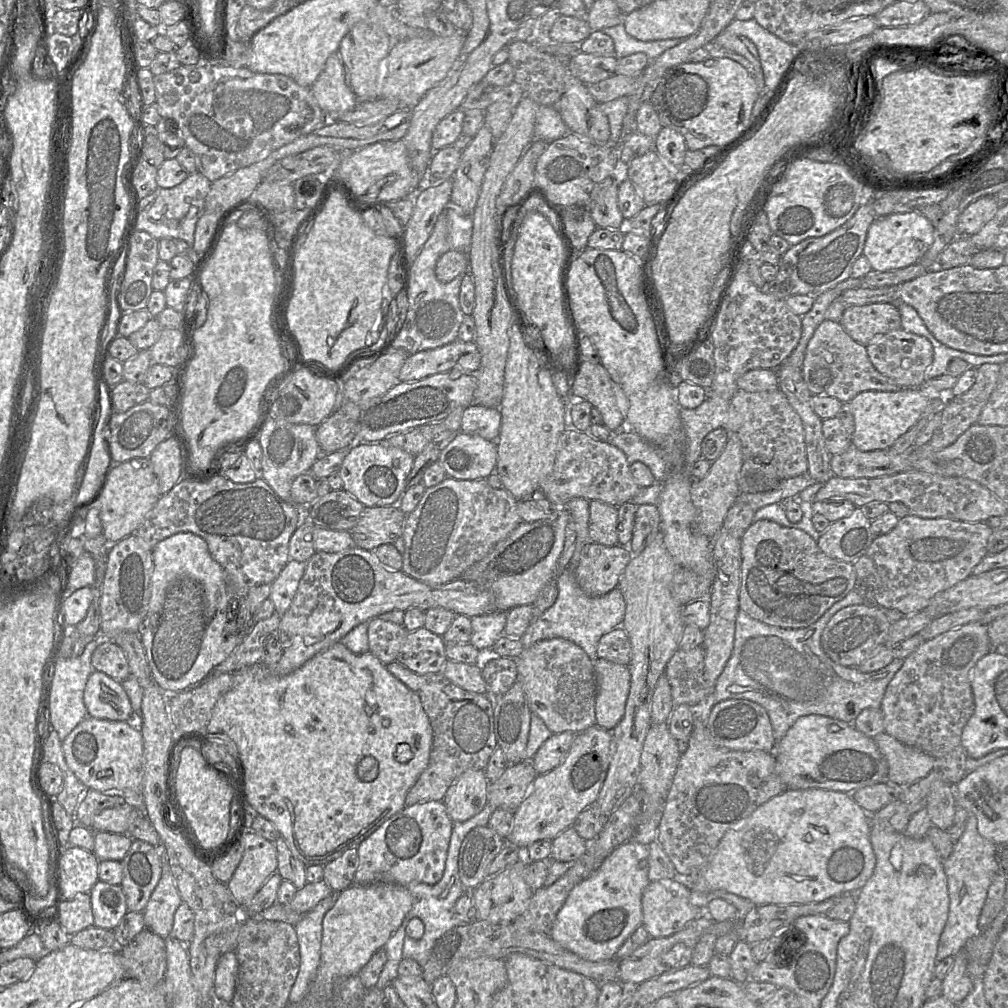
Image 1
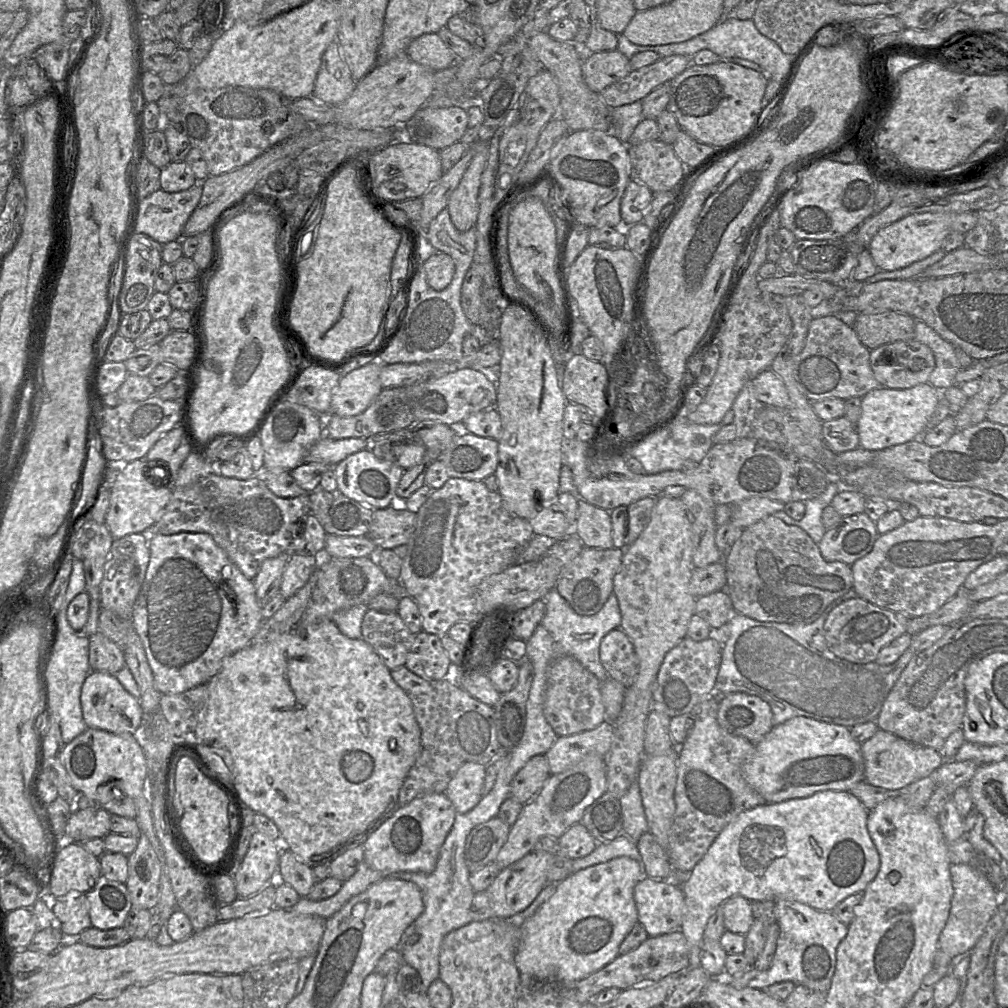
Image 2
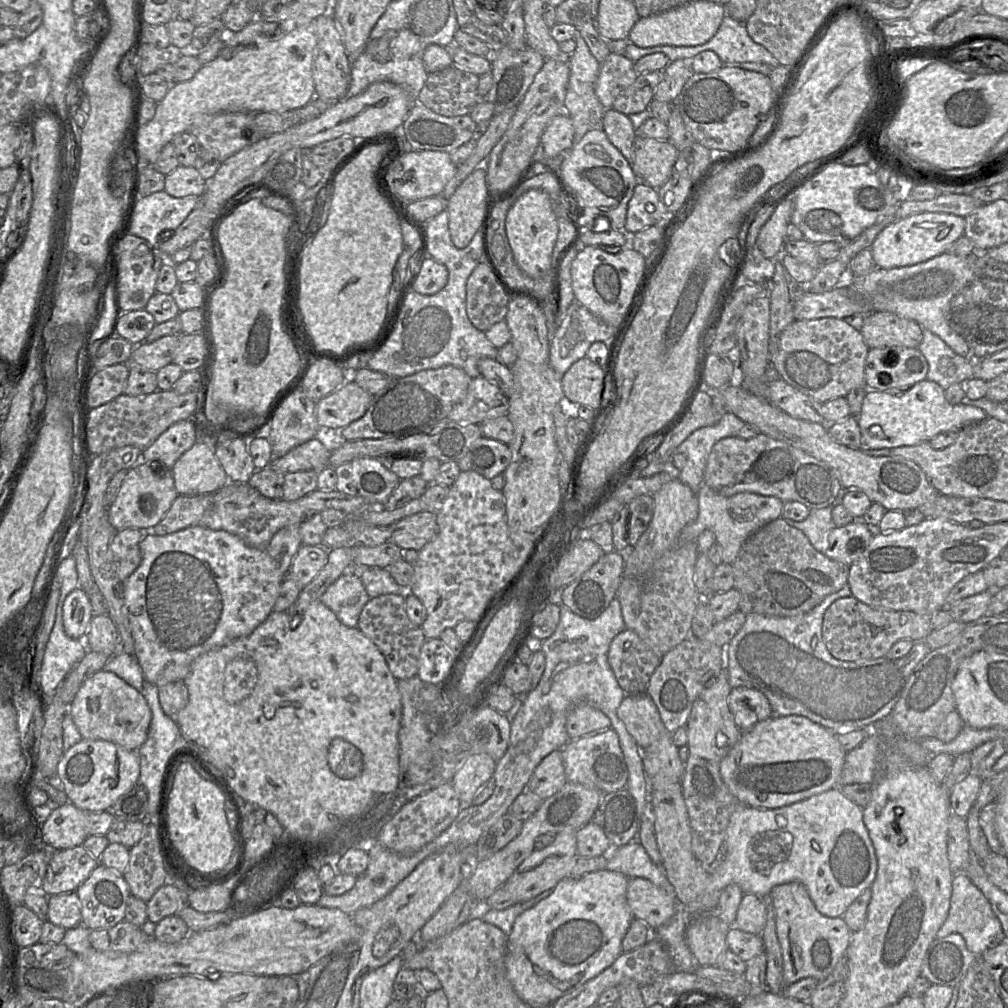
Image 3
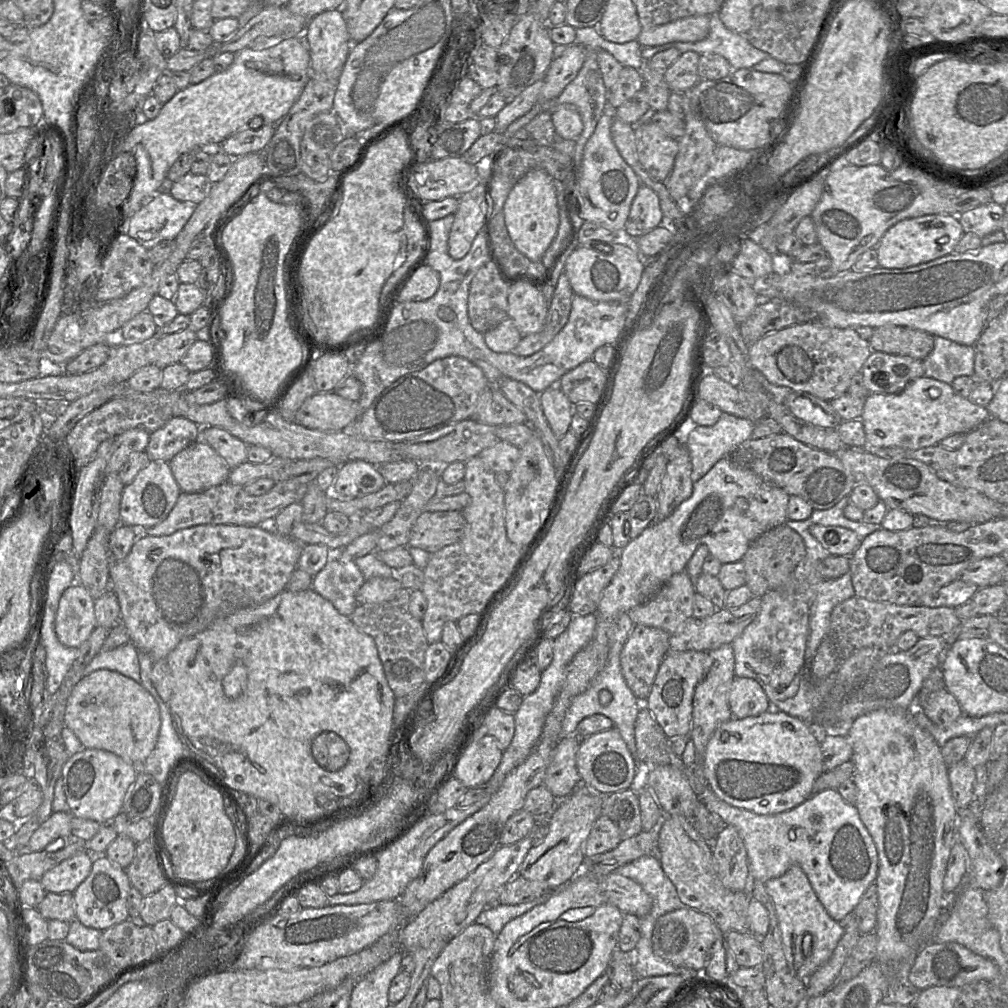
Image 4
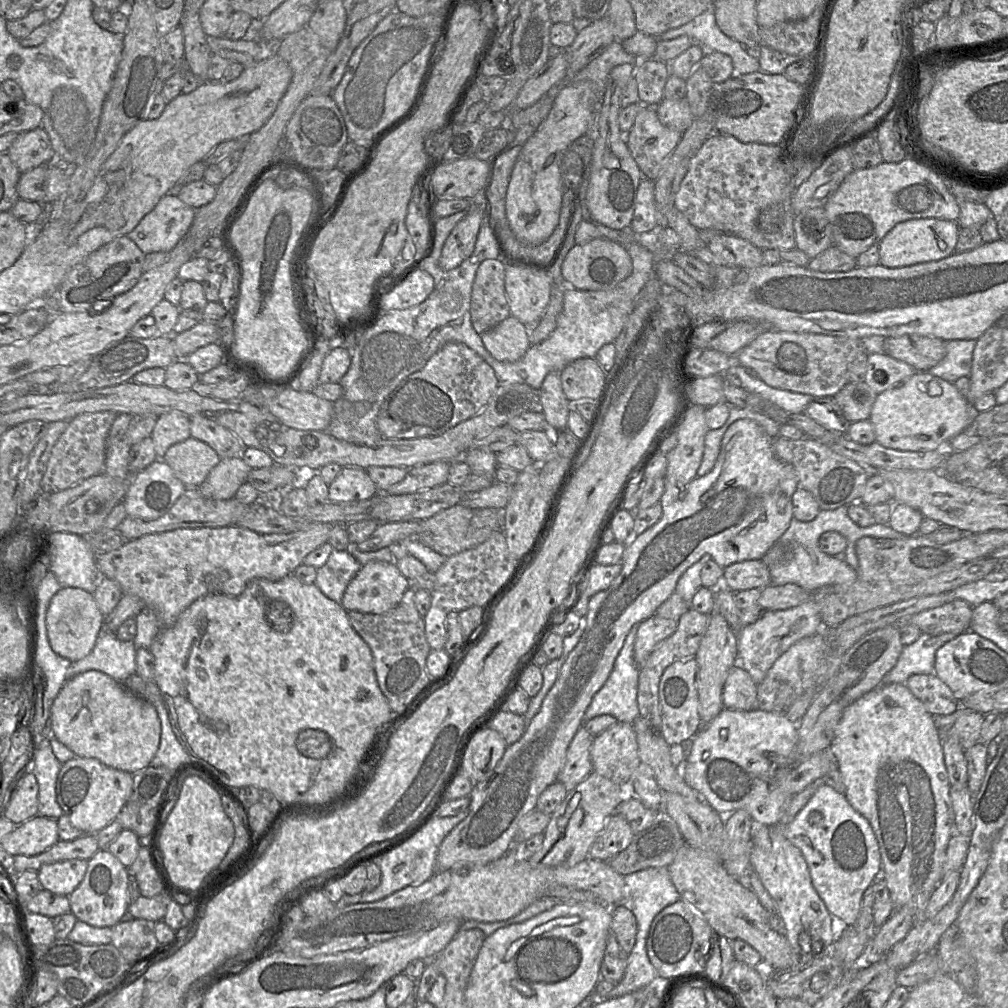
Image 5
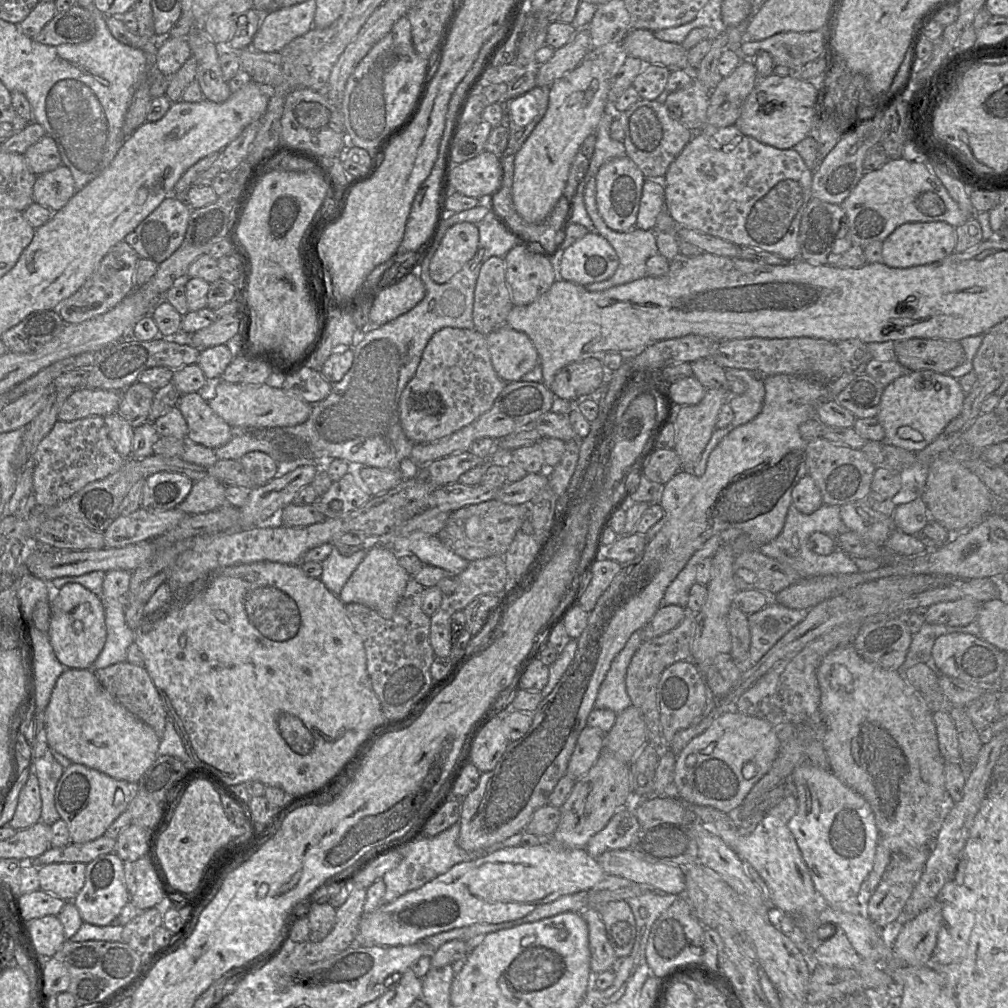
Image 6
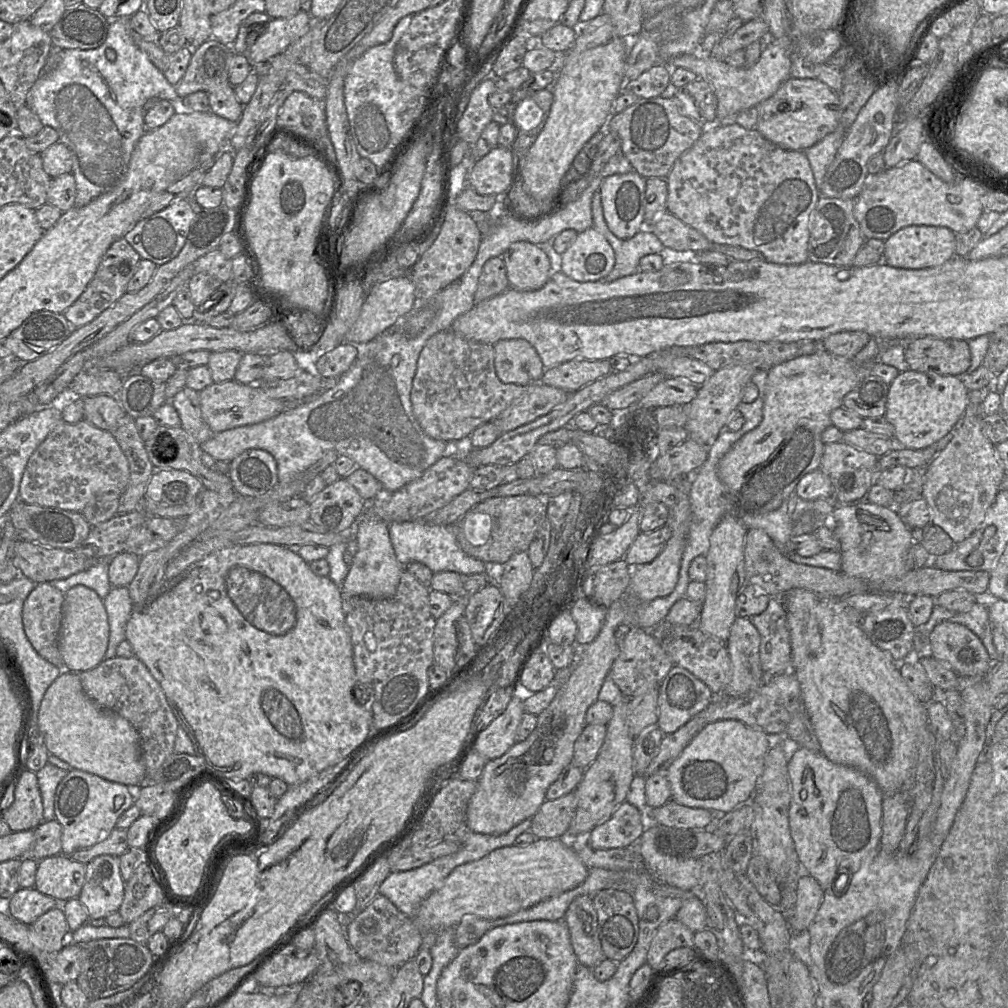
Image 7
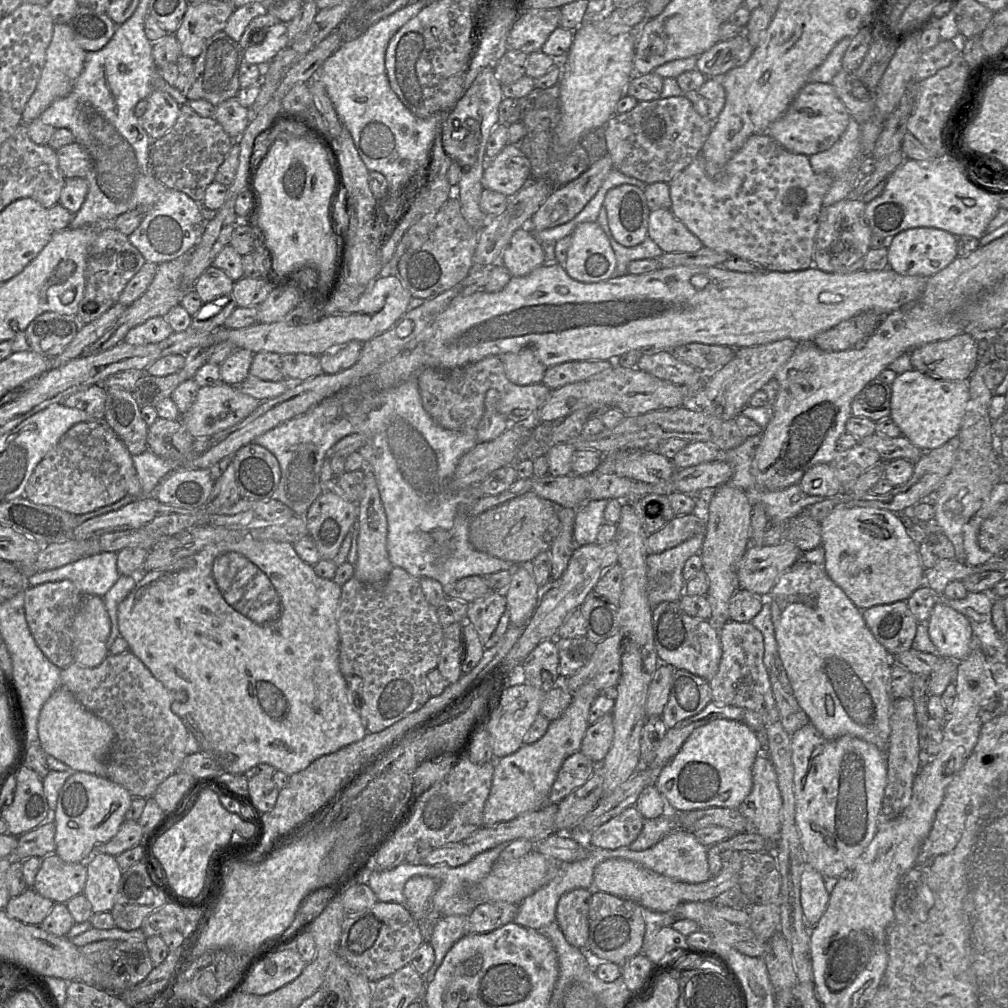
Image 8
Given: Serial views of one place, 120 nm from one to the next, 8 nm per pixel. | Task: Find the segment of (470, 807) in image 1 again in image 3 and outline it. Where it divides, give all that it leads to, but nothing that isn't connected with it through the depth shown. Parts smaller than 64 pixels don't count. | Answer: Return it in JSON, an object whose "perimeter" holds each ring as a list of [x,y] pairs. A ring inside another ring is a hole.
{"perimeter":[[[486,753],[470,755],[465,759],[451,780],[462,806],[471,805],[475,793],[494,776],[496,762]]]}

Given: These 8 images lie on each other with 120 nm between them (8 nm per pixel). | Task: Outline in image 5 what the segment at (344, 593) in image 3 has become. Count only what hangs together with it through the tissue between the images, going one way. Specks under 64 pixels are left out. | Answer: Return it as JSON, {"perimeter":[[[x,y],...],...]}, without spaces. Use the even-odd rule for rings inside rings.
{"perimeter":[[[333,549],[327,562],[317,569],[314,584],[326,597],[342,605],[345,589],[361,567],[348,551]]]}

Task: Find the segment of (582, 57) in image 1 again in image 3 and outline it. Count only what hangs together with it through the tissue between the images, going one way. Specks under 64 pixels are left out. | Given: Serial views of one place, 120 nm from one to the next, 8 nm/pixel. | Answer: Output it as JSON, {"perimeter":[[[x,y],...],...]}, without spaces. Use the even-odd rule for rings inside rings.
{"perimeter":[[[611,52],[600,63],[595,94],[606,109],[613,107],[617,96],[634,83],[638,74],[634,62],[624,55]]]}

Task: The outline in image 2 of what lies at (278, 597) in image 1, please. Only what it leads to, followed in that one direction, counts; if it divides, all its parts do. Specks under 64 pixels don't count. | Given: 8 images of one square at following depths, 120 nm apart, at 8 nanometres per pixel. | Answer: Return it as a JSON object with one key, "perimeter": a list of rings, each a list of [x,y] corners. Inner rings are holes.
{"perimeter":[[[290,554],[282,574],[279,592],[288,599],[302,588],[317,568],[315,555]]]}

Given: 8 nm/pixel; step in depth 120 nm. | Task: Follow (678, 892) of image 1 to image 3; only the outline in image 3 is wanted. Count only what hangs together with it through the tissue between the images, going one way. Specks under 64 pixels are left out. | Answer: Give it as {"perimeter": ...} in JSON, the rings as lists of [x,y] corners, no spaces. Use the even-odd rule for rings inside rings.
{"perimeter":[[[629,878],[626,899],[633,917],[656,929],[669,920],[675,911],[675,894],[654,885],[645,878]]]}

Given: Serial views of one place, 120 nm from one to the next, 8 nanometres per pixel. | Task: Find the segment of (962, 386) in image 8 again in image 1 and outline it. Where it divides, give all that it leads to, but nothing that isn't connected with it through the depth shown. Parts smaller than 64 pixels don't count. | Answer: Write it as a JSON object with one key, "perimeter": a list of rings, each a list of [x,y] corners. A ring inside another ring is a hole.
{"perimeter":[[[921,388],[898,391],[865,391],[849,401],[855,430],[852,446],[860,451],[887,450],[896,440],[912,428],[925,413],[930,396]]]}

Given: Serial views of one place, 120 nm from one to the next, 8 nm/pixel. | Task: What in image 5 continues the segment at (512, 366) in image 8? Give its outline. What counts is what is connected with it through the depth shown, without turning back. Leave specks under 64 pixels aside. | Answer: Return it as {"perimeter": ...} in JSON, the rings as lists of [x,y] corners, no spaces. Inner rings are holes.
{"perimeter":[[[510,315],[488,332],[480,335],[486,350],[500,362],[515,362],[529,349],[529,329]]]}

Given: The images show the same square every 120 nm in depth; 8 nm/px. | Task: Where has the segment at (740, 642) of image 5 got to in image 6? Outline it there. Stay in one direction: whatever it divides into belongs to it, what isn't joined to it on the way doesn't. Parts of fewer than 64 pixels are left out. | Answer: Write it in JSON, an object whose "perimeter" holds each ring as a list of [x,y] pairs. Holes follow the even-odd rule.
{"perimeter":[[[772,600],[761,611],[747,615],[751,642],[748,663],[741,667],[756,665],[806,615],[807,610],[790,609]]]}

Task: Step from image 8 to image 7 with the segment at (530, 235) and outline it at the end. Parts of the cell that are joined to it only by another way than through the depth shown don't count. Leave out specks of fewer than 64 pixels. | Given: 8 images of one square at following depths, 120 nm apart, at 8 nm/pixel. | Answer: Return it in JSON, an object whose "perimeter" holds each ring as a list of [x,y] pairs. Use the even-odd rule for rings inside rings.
{"perimeter":[[[528,241],[512,243],[502,256],[511,288],[535,291],[548,281],[552,268],[545,248]]]}

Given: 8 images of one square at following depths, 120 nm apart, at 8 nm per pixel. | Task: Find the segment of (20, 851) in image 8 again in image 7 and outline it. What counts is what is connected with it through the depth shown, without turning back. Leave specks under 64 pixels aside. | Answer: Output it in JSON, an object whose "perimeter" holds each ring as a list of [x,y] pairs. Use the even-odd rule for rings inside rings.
{"perimeter":[[[56,820],[41,822],[34,829],[35,841],[27,856],[42,860],[62,853],[62,826]]]}

